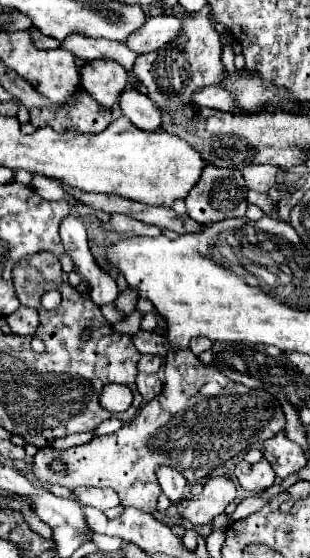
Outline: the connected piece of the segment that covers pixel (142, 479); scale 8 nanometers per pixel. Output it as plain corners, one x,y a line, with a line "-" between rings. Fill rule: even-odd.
169,350
165,356
165,384
163,390
143,408
137,416
127,422
121,430
109,436
93,436
87,444
57,452
53,448
41,448
33,460
33,474
39,482
51,482
65,488
77,486
95,486
95,488
113,488
119,494
123,506
135,506
145,512
153,512
159,498
159,482
157,468
171,466
179,470
189,484
203,480
211,470
231,460
243,450
249,450
253,444
265,442
271,434
277,434
285,428
285,414
275,396
261,388
247,388
229,380
215,366
203,364
191,350
-
53,458
61,458
67,462
67,474
55,474
49,470
49,462

